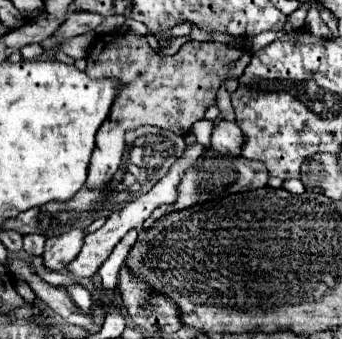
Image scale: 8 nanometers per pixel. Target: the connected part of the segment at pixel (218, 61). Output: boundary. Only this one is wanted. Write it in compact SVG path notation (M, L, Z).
M116 31L110 35L96 37L90 53L86 73L94 79L114 77L126 85L122 87L108 119L96 133L96 149L88 167L88 189L104 187L112 181L120 167L120 157L126 149L126 131L154 125L176 135L186 135L194 121L204 119L204 111L216 103L216 91L228 79L238 79L252 53L242 47L222 45L214 41L188 41L174 55L156 53L144 35L126 35L126 31Z

